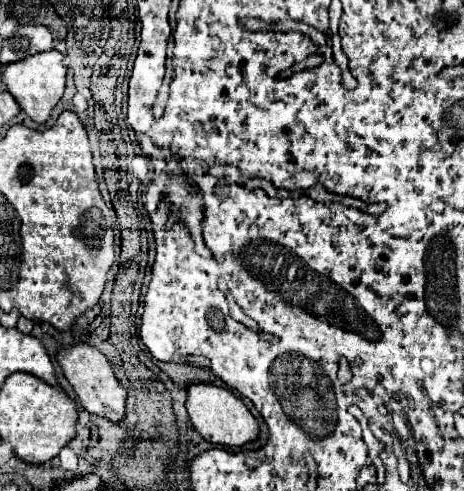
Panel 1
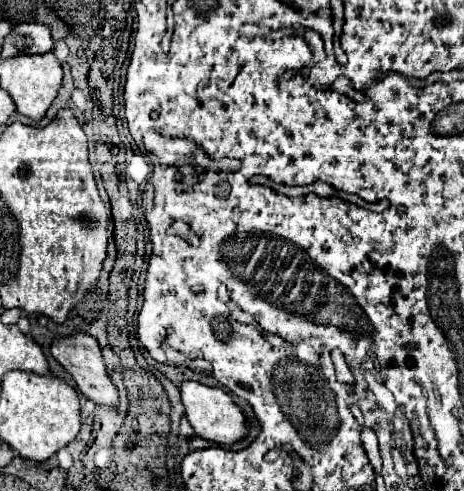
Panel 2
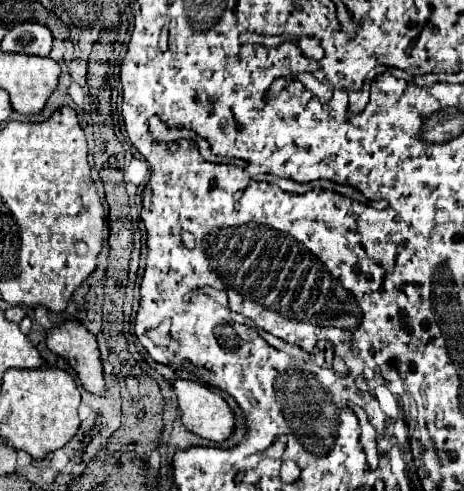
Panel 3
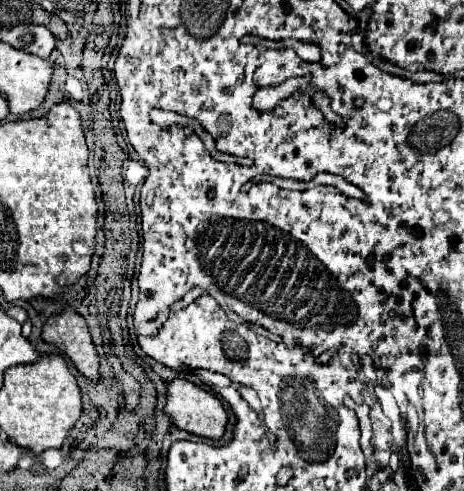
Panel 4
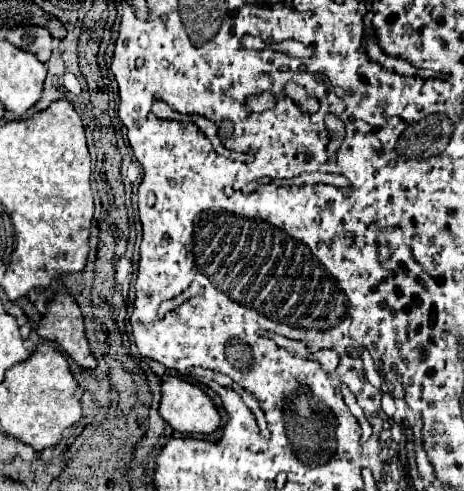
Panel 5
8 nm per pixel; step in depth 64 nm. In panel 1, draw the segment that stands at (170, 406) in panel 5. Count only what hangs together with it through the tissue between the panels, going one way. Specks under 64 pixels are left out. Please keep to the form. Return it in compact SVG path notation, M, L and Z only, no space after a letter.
M192 384L188 386L188 402L186 402L190 422L194 430L208 442L220 446L244 446L260 436L260 428L256 418L244 406L244 402L232 394L228 388L220 388L214 384Z

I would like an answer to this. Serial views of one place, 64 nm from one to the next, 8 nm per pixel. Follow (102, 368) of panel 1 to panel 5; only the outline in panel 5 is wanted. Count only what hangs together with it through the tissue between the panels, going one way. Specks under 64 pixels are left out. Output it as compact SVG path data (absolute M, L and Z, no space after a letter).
M60 292L50 302L44 318L40 320L38 334L56 342L78 366L86 370L96 368L96 358L90 352L90 344L84 332L82 312L66 292Z

